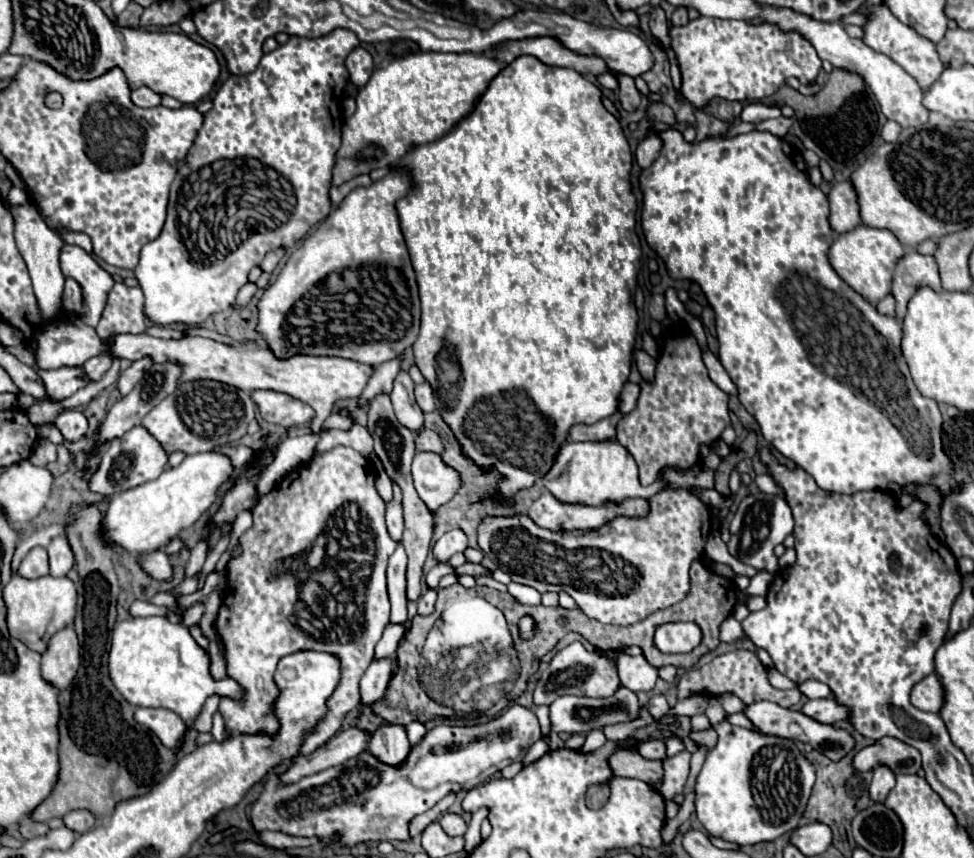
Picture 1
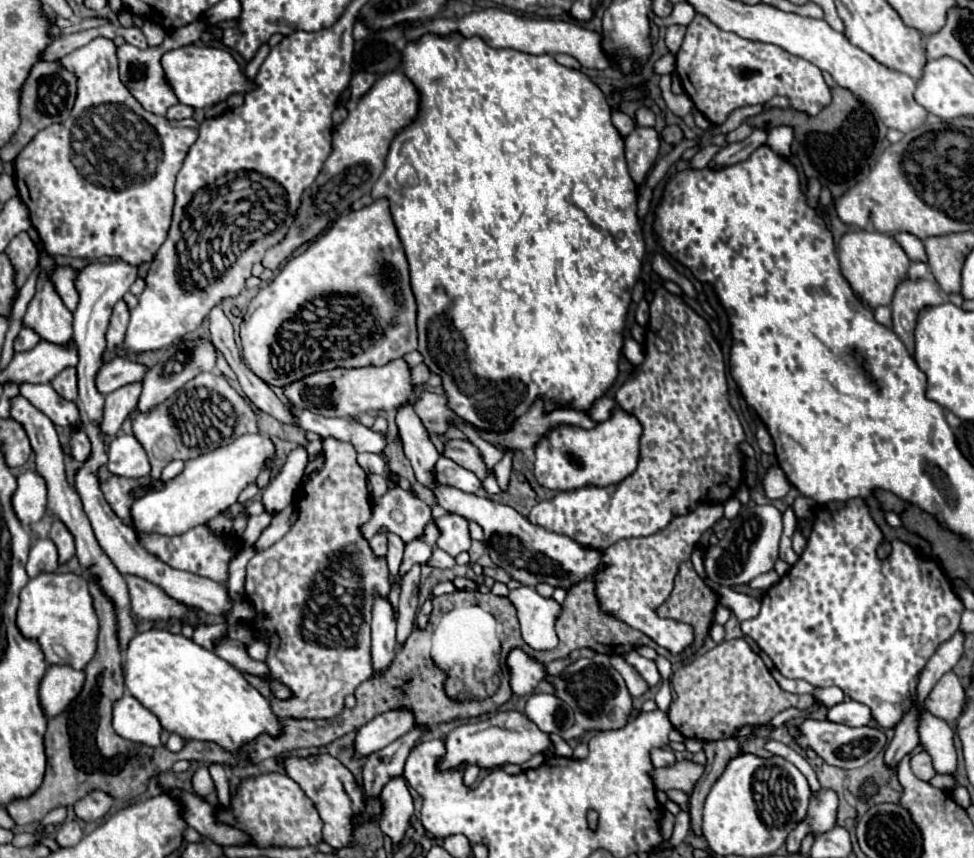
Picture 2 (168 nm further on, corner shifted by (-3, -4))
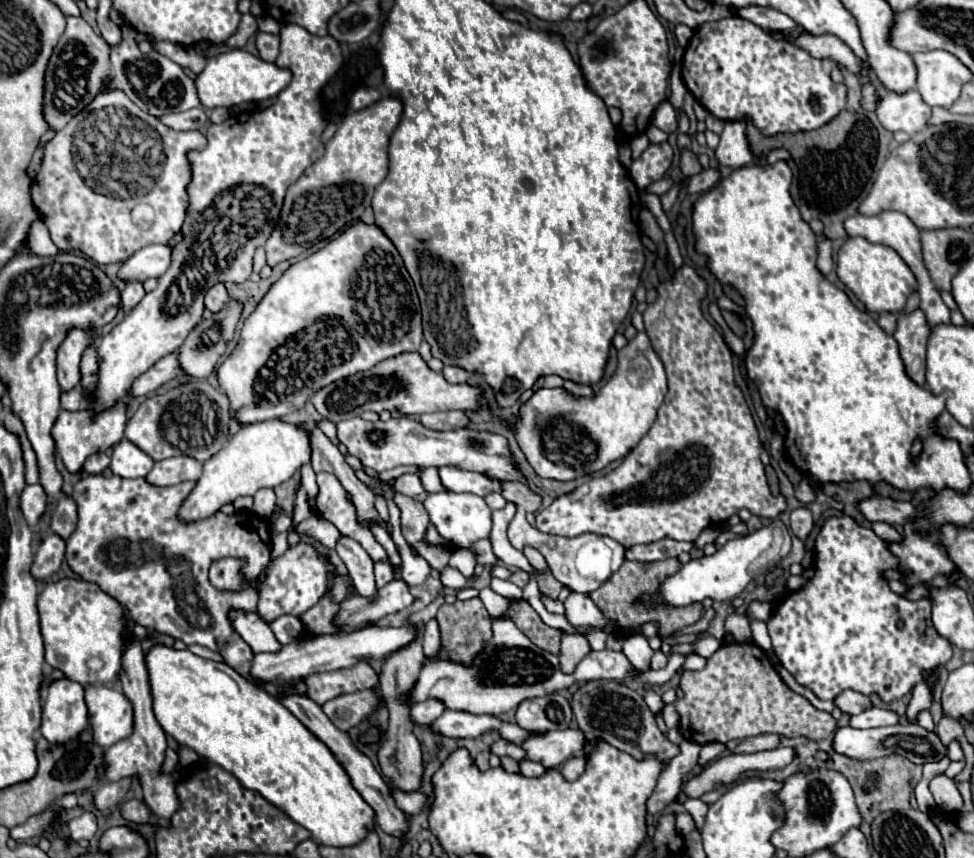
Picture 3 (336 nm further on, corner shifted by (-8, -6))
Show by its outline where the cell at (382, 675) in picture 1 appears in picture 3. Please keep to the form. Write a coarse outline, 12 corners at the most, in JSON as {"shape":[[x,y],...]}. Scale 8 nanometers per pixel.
{"shape":[[341,535],[335,551],[357,593],[375,595],[373,561],[351,537]]}

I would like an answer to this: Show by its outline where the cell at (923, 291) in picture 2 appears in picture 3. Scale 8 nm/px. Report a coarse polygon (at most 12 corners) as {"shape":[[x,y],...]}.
{"shape":[[923,311],[899,315],[893,339],[905,373],[925,385],[931,329]]}

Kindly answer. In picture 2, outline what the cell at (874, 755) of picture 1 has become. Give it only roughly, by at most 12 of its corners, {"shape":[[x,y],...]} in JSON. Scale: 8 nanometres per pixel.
{"shape":[[924,751],[912,755],[914,775],[928,781],[936,775],[930,755]]}

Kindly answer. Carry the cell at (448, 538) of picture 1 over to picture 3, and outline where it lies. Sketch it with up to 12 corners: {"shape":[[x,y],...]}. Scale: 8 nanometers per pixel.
{"shape":[[427,493],[437,531],[469,549],[487,539],[491,509],[473,493]]}

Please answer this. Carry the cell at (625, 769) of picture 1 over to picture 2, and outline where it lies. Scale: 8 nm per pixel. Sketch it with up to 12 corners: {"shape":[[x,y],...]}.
{"shape":[[676,761],[672,767],[650,773],[660,791],[682,789],[690,793],[704,767],[692,761]]}

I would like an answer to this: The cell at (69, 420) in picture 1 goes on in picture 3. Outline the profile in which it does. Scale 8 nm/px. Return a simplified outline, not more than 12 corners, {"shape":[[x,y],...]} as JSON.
{"shape":[[95,453],[87,459],[83,471],[99,475],[109,467],[105,453]]}

